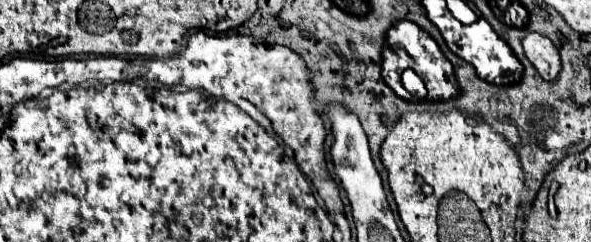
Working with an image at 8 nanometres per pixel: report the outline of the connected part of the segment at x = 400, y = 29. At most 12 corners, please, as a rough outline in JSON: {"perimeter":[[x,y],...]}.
{"perimeter":[[409,20],[387,30],[381,76],[397,96],[411,68],[427,100],[457,94],[451,62],[425,30]]}

